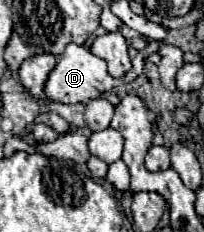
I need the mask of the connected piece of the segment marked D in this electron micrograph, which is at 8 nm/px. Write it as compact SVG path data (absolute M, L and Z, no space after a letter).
M152 41L148 43L145 50L139 51L139 54L131 60L132 69L119 79L113 79L107 72L107 66L101 58L91 54L87 46L77 46L69 44L69 48L63 52L63 58L57 62L57 66L51 70L47 82L45 82L45 96L53 102L63 102L63 104L87 104L93 98L103 96L111 88L129 83L143 73L145 63L143 60L152 53L156 53L159 48L159 42Z

